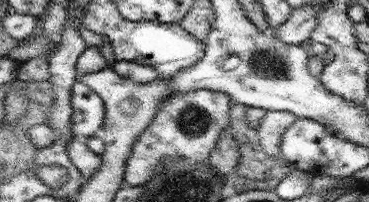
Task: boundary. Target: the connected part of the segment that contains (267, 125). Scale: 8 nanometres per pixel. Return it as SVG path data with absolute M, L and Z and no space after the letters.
M268 110L263 116L260 127L257 129L257 132L259 134L259 142L261 143L263 150L265 152L268 152L268 154L270 154L273 158L281 158L281 160L285 160L281 156L281 151L280 151L282 134L284 134L284 132L295 122L297 117L298 116L294 115L292 112L278 112L274 110Z

